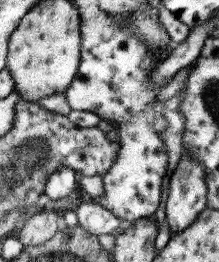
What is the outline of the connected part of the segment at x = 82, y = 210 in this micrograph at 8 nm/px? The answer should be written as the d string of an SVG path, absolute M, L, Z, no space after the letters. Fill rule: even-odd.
M84 201L75 209L77 225L91 235L110 234L120 224L114 214L96 203Z

